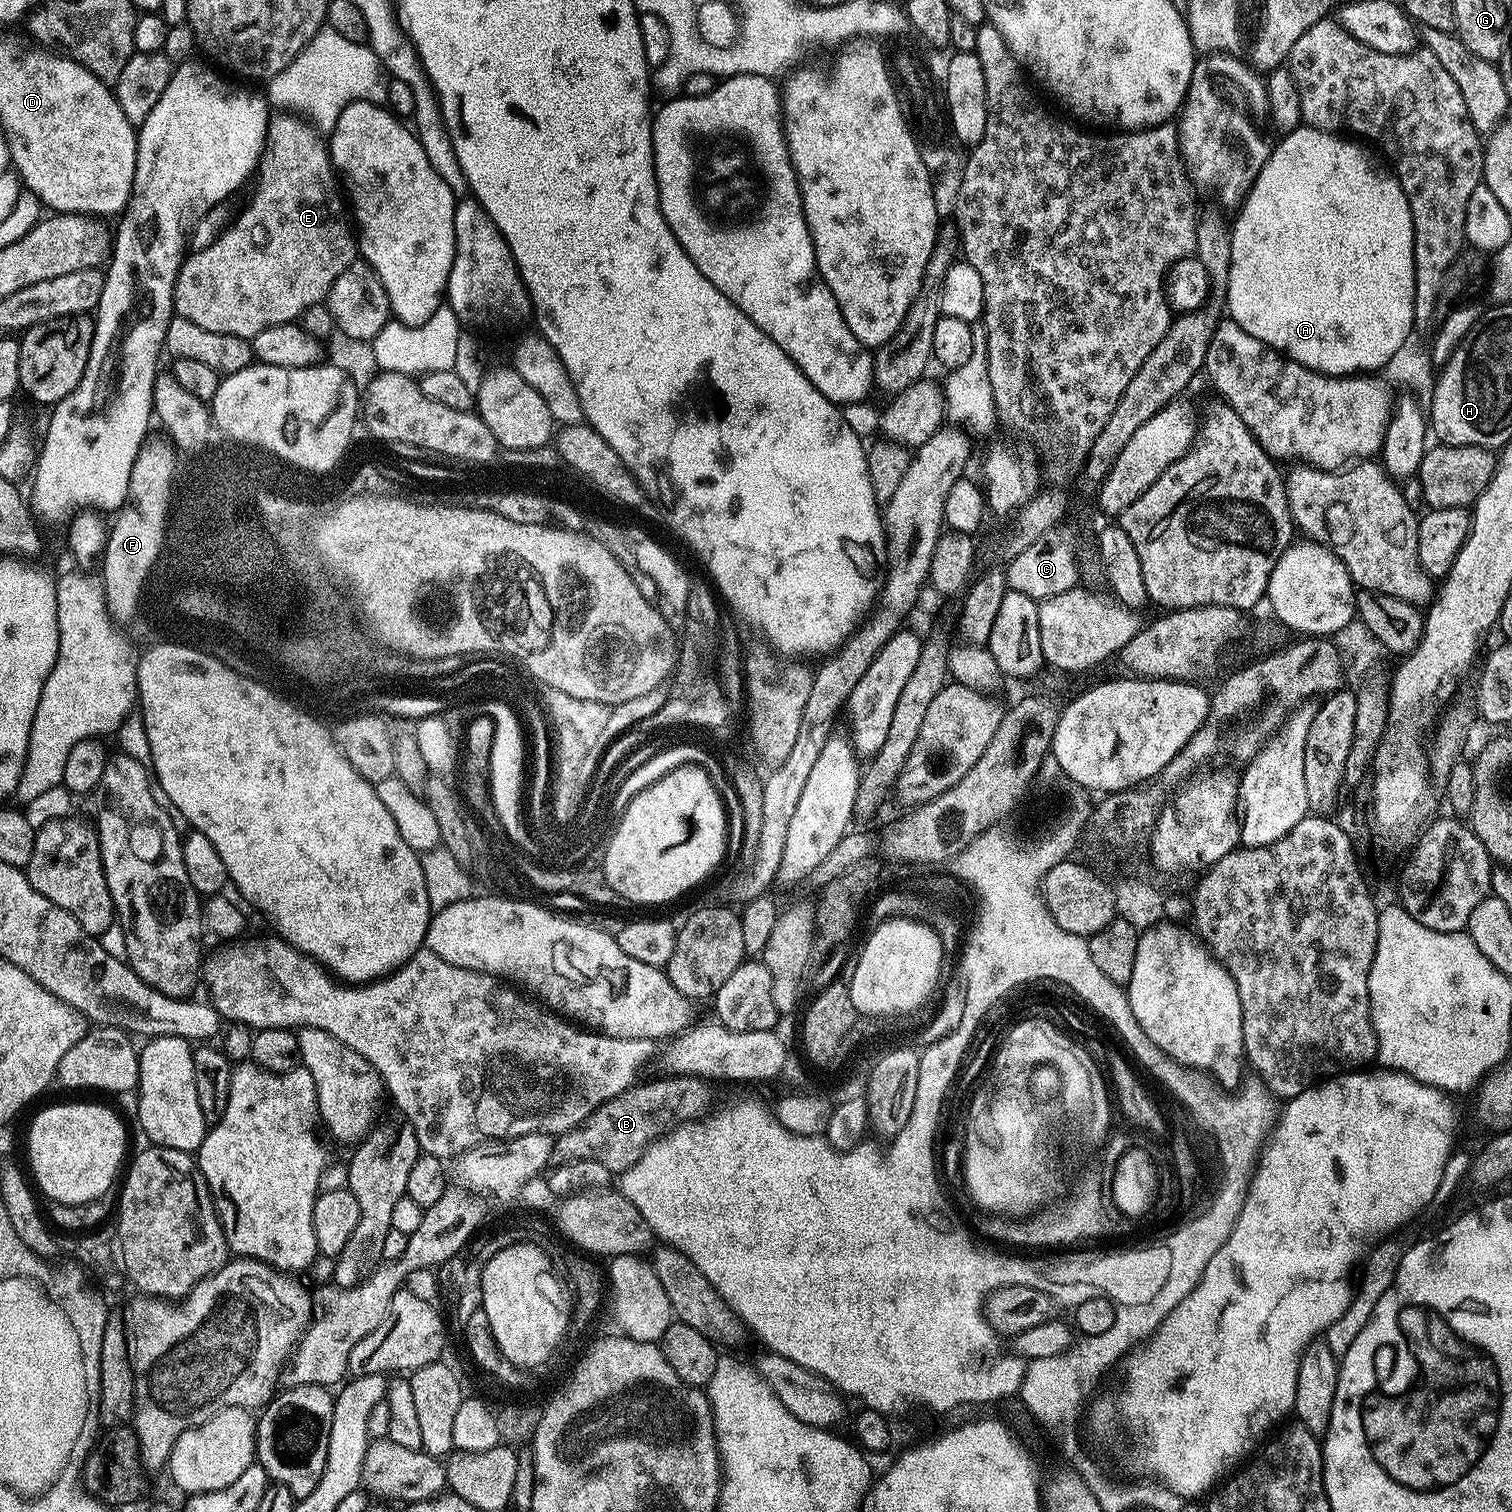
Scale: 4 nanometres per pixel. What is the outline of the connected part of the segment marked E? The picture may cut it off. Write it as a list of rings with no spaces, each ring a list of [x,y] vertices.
[[[272,118],[268,121],[266,151],[258,168],[260,185],[257,186],[256,193],[253,194],[252,202],[249,204],[248,209],[241,216],[239,213],[212,245],[207,246],[201,252],[193,251],[185,259],[184,265],[180,267],[180,273],[176,275],[176,285],[172,291],[175,315],[186,318],[190,322],[204,327],[206,330],[214,330],[214,334],[234,334],[238,338],[251,340],[253,336],[262,334],[262,330],[266,330],[270,326],[299,321],[305,309],[321,303],[325,299],[330,286],[336,281],[338,274],[349,271],[353,267],[352,259],[357,259],[358,244],[354,239],[353,229],[350,227],[350,216],[346,211],[346,204],[342,199],[341,189],[338,187],[338,176],[332,167],[332,158],[325,141],[323,144],[322,141],[318,140],[320,138],[317,136],[317,133],[301,121],[292,118],[286,119],[290,120],[276,120],[276,118]]]

